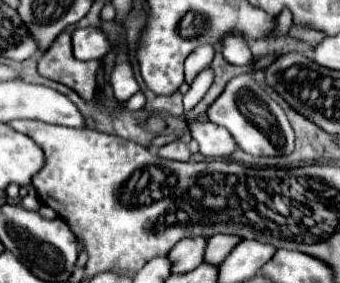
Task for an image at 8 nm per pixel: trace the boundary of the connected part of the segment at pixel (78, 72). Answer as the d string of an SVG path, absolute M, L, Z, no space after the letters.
M63 32L55 42L53 46L41 54L39 58L39 74L49 78L49 80L55 80L59 84L65 84L69 86L71 90L75 90L85 102L91 102L93 96L95 96L95 90L97 90L97 70L99 70L99 62L81 62L81 60L75 60L73 58L73 52L71 52L71 34L69 32Z

